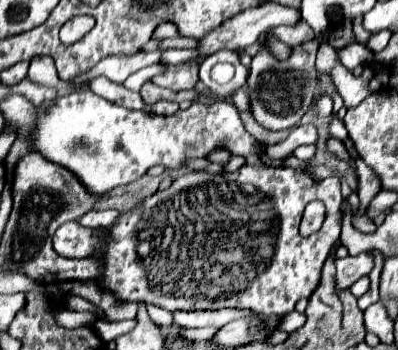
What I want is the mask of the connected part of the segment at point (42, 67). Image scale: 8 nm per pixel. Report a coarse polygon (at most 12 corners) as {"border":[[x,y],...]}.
{"border":[[35,57],[29,79],[55,87],[59,95],[87,89],[87,83],[73,89],[61,81],[51,57]]}

